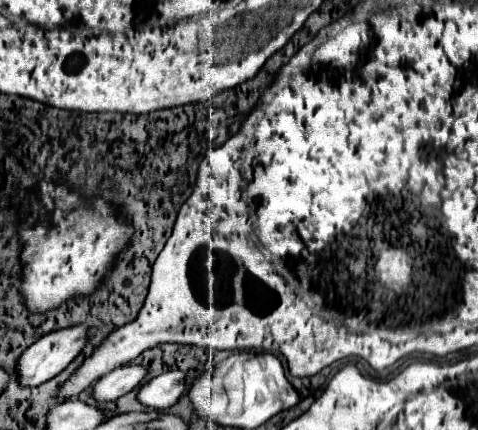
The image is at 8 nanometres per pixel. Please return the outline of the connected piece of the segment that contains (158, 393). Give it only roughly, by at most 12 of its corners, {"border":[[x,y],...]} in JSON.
{"border":[[182,371],[162,373],[144,383],[136,399],[166,411],[186,383]]}

